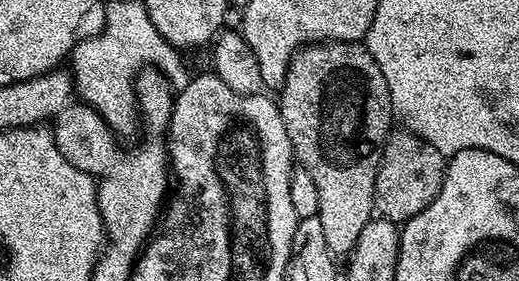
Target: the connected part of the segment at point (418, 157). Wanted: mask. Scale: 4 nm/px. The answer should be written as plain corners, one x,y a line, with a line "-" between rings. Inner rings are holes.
406,129
392,130
383,146
383,156
377,169
375,182
375,210
382,218
396,225
417,217
437,197
443,184
445,157
429,141

